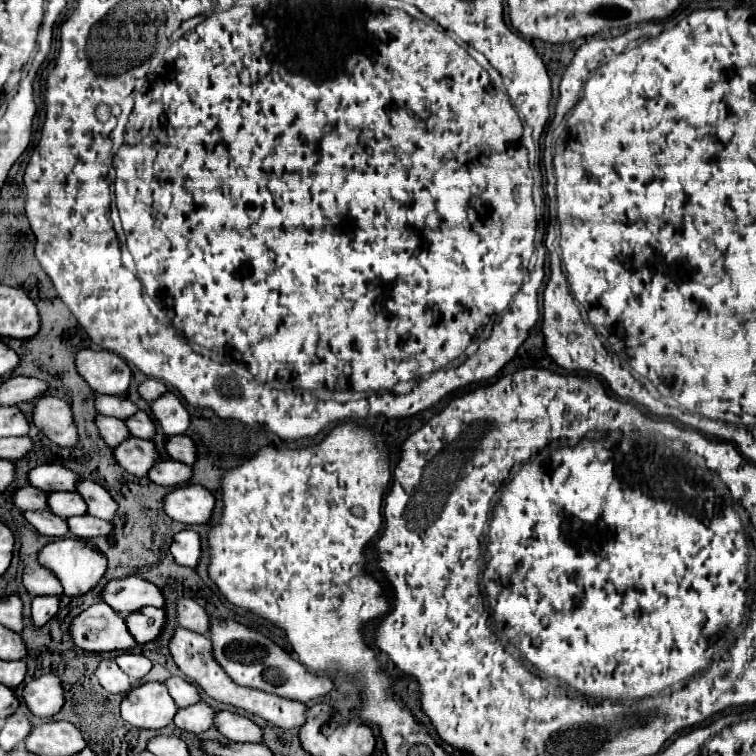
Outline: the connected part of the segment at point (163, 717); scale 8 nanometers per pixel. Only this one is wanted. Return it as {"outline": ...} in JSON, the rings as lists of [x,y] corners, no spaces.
{"outline":[[[144,683],[124,695],[122,719],[140,729],[162,729],[172,723],[178,707],[174,705],[166,685]]]}

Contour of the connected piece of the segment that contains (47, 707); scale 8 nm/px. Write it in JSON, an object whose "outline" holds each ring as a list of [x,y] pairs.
{"outline":[[[44,673],[32,679],[30,683],[26,683],[22,691],[22,699],[34,717],[50,719],[64,705],[64,691],[60,677],[56,673]]]}

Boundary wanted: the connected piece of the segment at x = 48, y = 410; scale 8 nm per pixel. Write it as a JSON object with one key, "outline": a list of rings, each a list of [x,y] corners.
{"outline":[[[38,397],[32,411],[32,423],[42,435],[46,435],[60,447],[74,447],[78,443],[78,433],[72,421],[72,409],[60,397]]]}

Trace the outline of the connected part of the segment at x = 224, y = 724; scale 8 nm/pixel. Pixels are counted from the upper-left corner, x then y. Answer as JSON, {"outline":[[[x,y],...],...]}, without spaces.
{"outline":[[[216,711],[214,725],[228,741],[238,741],[238,743],[246,743],[246,741],[258,743],[258,741],[262,741],[260,727],[254,725],[250,719],[238,715],[238,713]]]}

